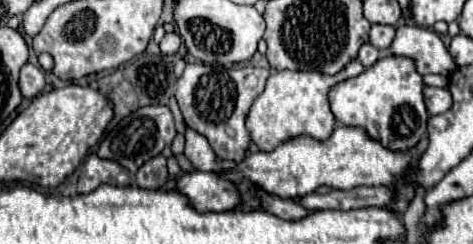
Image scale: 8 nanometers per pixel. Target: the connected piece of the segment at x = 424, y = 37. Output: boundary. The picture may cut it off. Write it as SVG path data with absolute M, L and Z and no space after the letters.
M400 25L396 29L394 43L390 45L388 51L390 55L414 59L420 75L438 73L450 77L456 69L456 63L450 57L448 49L444 51L444 43L440 41L440 37L424 27Z

